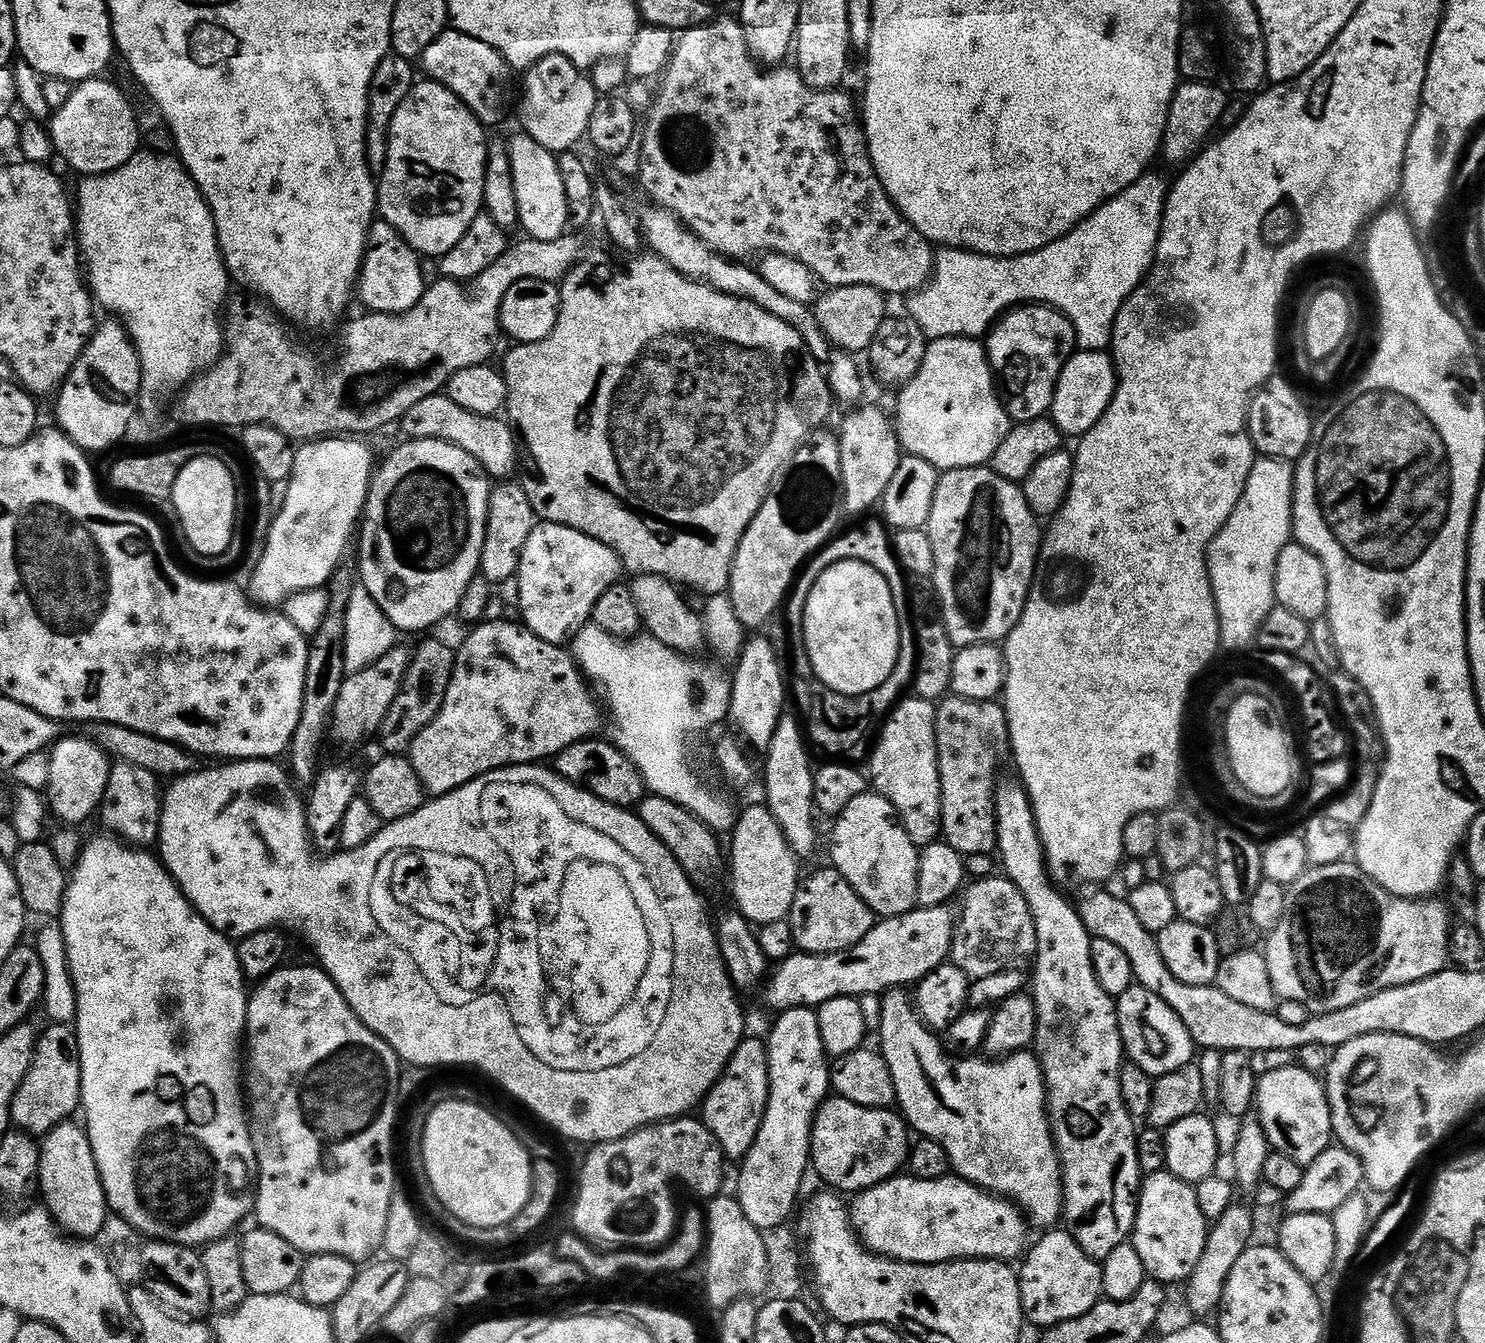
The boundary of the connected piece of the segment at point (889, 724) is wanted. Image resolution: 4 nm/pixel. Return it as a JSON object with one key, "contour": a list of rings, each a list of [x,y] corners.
{"contour":[[[901,699],[897,703],[879,729],[876,749],[875,744],[871,749],[870,784],[879,795],[891,802],[906,834],[910,834],[916,847],[923,850],[937,843],[942,836],[942,782],[936,741],[937,705],[931,700],[908,699]]]}

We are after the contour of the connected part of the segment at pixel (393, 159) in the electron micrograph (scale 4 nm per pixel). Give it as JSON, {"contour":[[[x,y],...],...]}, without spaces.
{"contour":[[[429,78],[421,79],[413,84],[410,94],[406,94],[402,106],[398,106],[388,131],[388,160],[384,163],[384,171],[379,173],[378,176],[378,212],[387,224],[394,226],[394,230],[398,230],[400,237],[414,251],[420,253],[421,257],[428,258],[428,256],[433,256],[433,258],[439,258],[445,256],[450,250],[454,250],[454,246],[458,246],[458,242],[462,242],[462,238],[470,230],[470,226],[475,222],[477,216],[481,215],[484,206],[486,162],[488,161],[490,147],[490,140],[484,137],[484,133],[486,133],[485,126],[481,124],[480,120],[471,112],[467,105],[448,90],[446,86],[442,86]]]}

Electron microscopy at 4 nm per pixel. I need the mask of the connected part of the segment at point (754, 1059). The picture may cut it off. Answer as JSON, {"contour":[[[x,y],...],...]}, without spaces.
{"contour":[[[763,1039],[741,1040],[738,1050],[730,1058],[720,1081],[708,1091],[702,1105],[702,1122],[714,1134],[718,1146],[722,1146],[725,1157],[729,1161],[743,1161],[744,1155],[754,1146],[754,1138],[758,1138],[758,1130],[762,1126],[762,1118],[768,1105],[770,1090],[770,1070],[768,1069],[768,1045]]]}

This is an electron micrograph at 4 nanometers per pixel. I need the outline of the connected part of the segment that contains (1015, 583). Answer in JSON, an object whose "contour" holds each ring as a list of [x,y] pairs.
{"contour":[[[991,467],[978,468],[949,468],[943,473],[938,482],[938,490],[934,494],[934,506],[930,510],[928,527],[926,529],[930,538],[930,546],[934,546],[934,581],[936,580],[936,592],[940,595],[939,607],[944,614],[944,624],[948,627],[948,636],[957,649],[969,648],[975,644],[995,644],[1008,639],[1008,635],[1014,630],[1014,626],[1022,618],[1022,610],[1028,601],[1028,595],[1032,589],[1032,579],[1036,577],[1036,561],[1040,559],[1042,547],[1042,528],[1039,528],[1038,518],[1030,510],[1030,506],[1024,497],[1024,489],[1019,483],[1012,483],[1004,477],[1000,477]]]}

